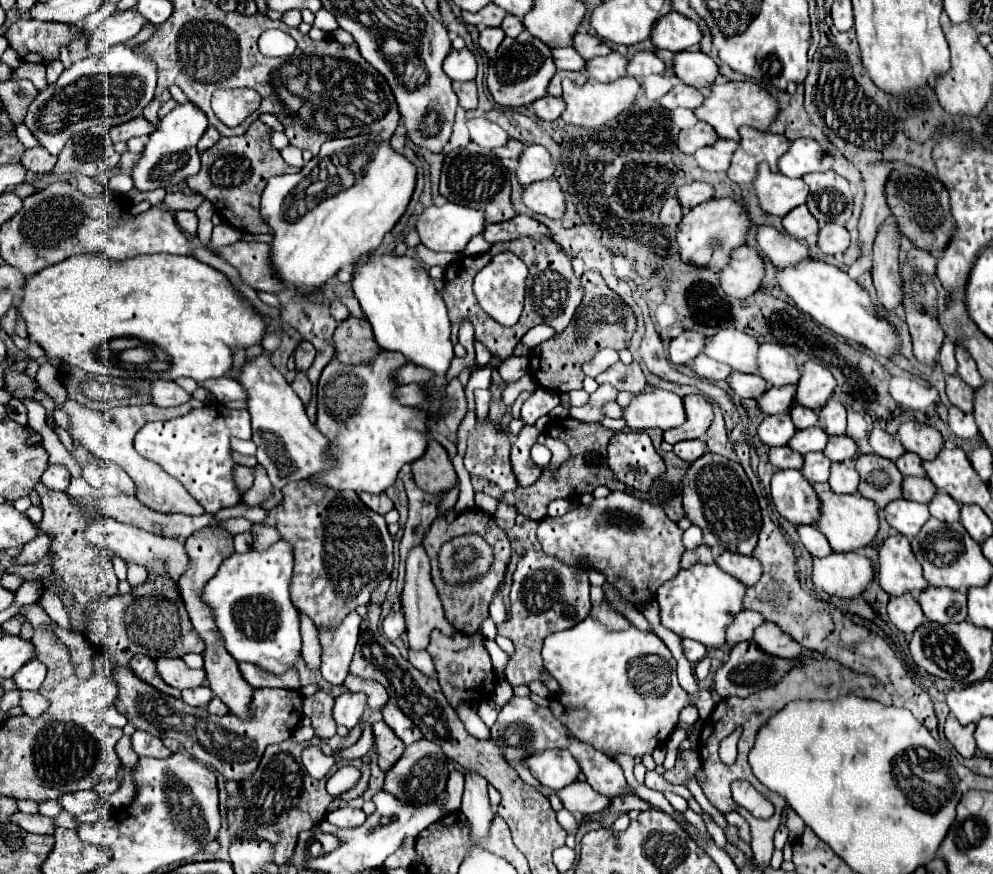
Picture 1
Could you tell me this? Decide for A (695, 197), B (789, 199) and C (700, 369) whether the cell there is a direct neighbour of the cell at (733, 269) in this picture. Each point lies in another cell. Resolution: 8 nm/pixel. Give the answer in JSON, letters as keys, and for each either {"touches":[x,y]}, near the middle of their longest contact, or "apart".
{"A":"apart","B":"apart","C":"apart"}

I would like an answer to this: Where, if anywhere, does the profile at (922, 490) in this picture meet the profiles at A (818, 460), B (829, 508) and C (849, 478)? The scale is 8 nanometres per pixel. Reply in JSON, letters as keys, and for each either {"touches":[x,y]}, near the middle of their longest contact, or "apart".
{"A":"apart","B":"apart","C":"apart"}

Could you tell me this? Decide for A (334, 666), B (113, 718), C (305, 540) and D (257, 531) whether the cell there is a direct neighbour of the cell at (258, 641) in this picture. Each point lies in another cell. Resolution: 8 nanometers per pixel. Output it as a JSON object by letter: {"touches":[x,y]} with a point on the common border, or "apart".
{"A":"apart","B":"apart","C":{"touches":[291,575]},"D":{"touches":[266,548]}}

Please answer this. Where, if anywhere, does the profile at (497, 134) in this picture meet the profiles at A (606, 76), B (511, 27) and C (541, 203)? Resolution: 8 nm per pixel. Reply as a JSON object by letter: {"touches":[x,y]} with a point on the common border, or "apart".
{"A":"apart","B":"apart","C":"apart"}

